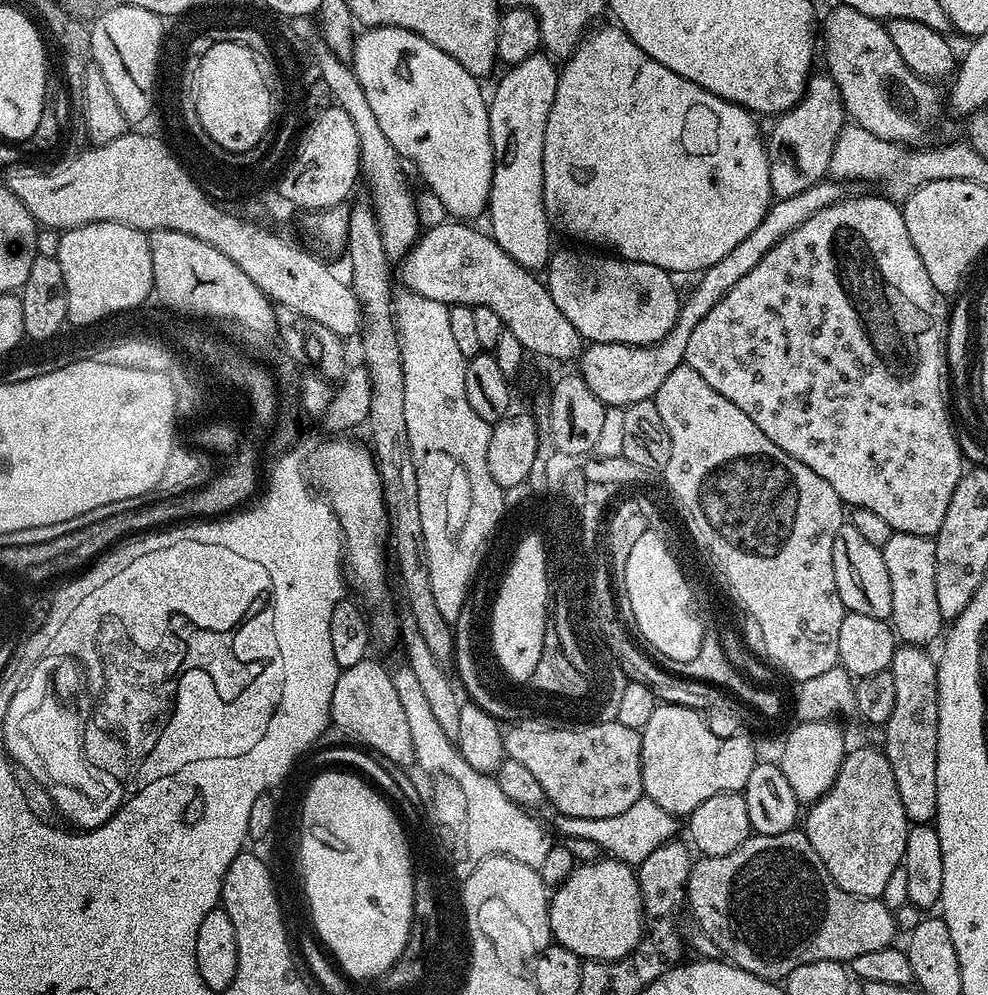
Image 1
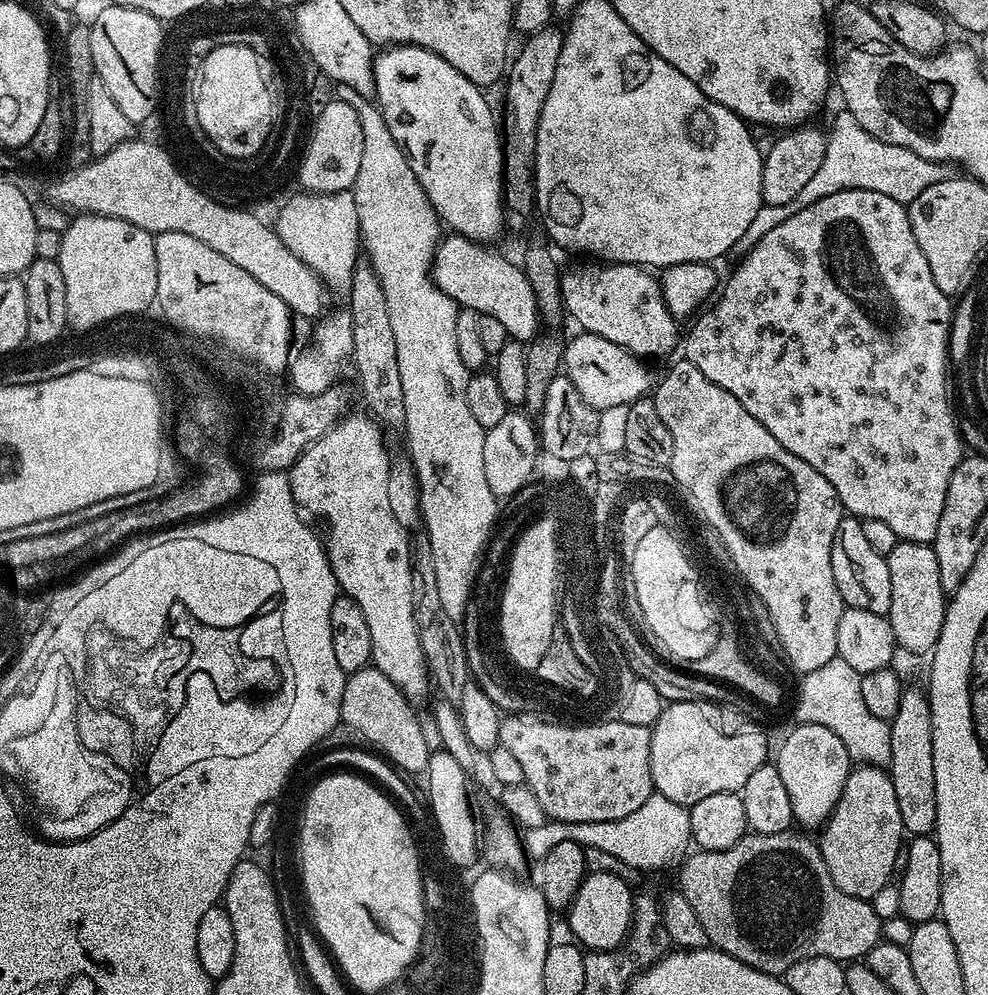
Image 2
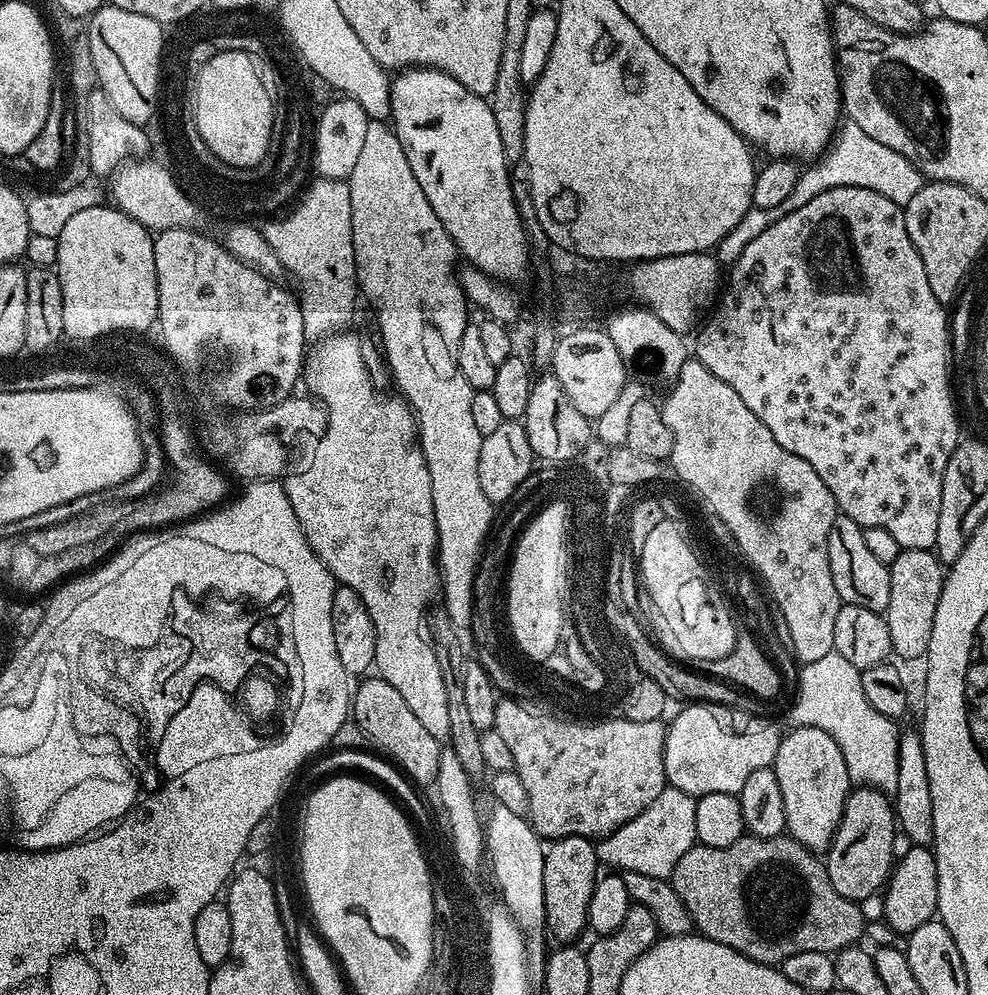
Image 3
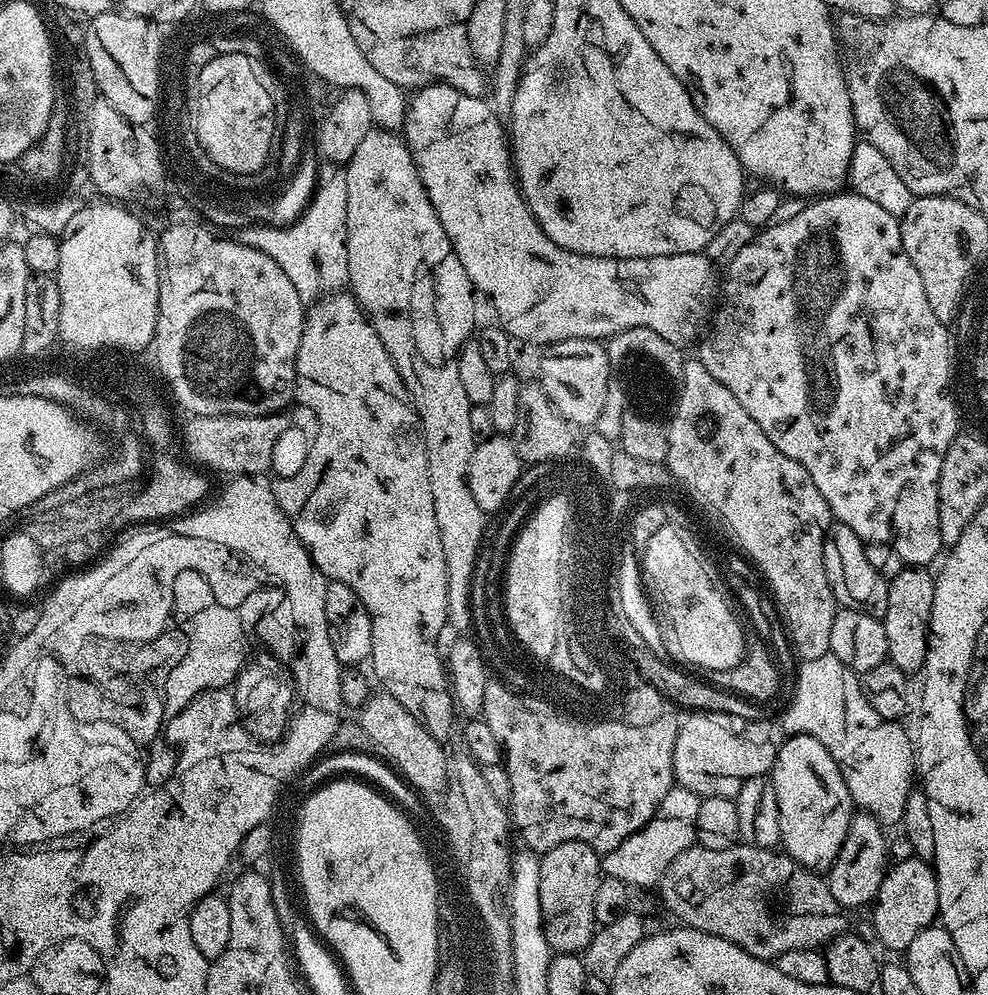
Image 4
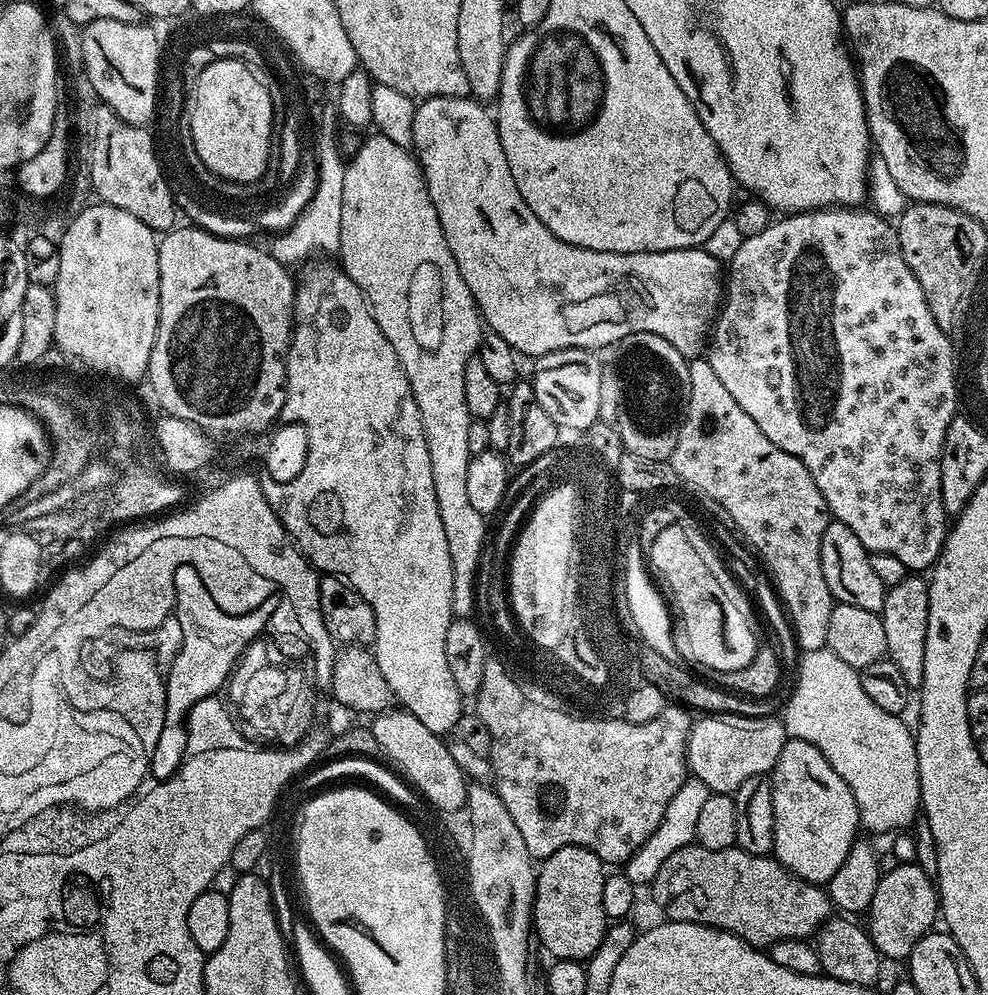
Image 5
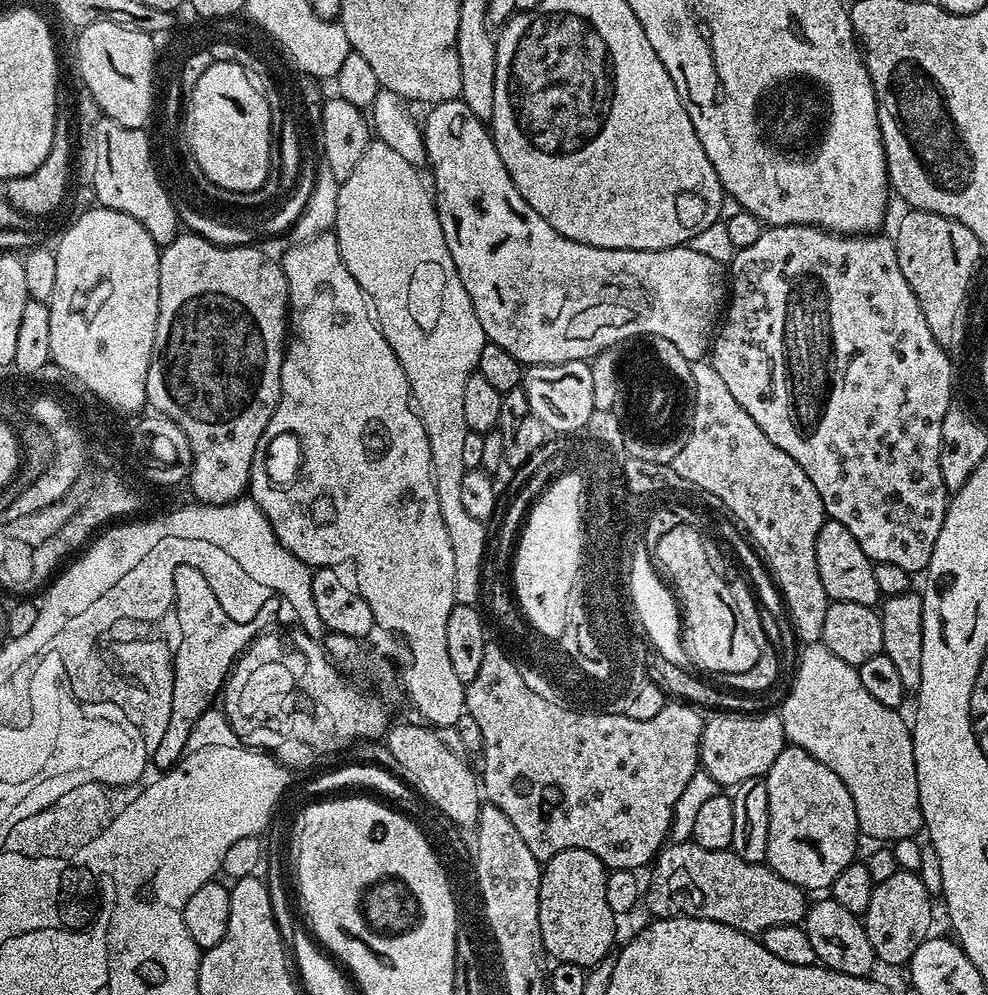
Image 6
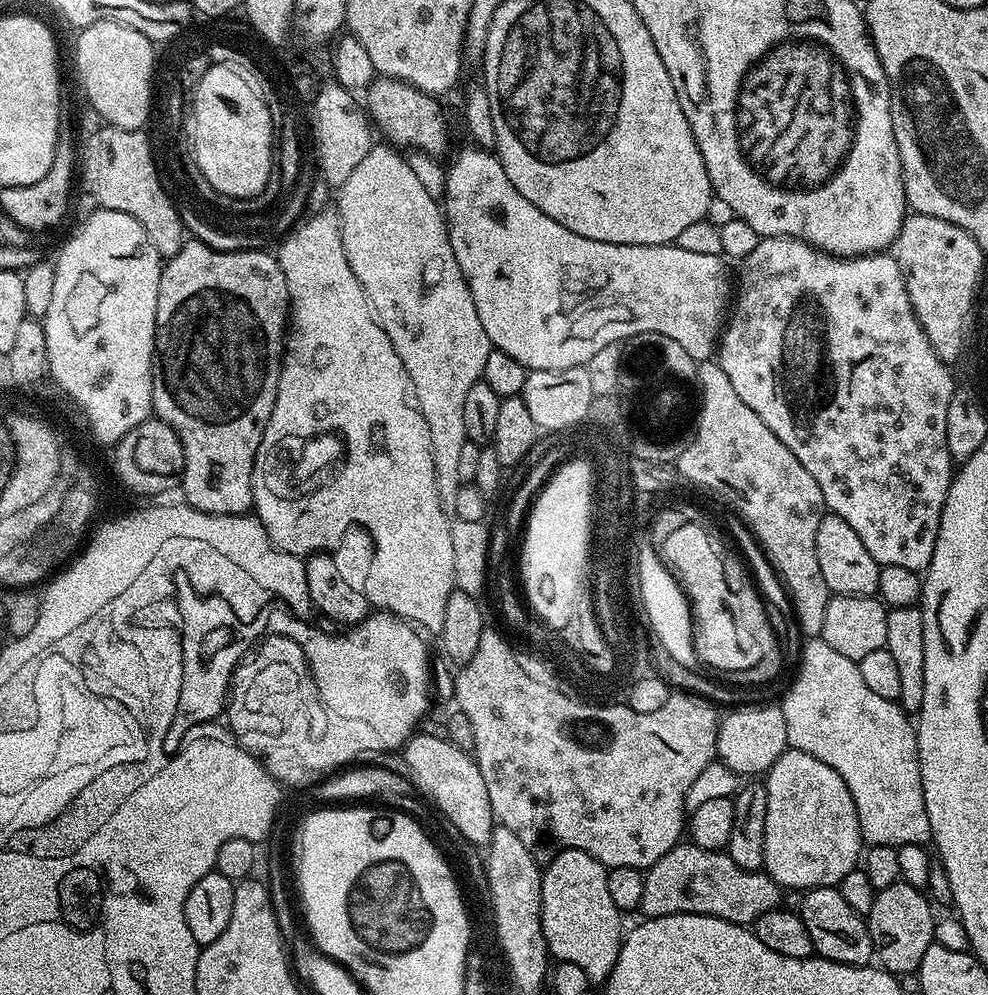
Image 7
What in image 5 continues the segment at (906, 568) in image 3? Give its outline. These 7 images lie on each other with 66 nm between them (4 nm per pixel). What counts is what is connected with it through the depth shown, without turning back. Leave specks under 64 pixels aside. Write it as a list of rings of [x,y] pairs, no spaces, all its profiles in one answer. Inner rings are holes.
[[[907,574],[897,585],[884,593],[884,605],[880,611],[882,630],[886,630],[886,656],[898,666],[909,689],[919,689],[924,683],[926,670],[926,626],[930,618],[930,594],[923,575]]]

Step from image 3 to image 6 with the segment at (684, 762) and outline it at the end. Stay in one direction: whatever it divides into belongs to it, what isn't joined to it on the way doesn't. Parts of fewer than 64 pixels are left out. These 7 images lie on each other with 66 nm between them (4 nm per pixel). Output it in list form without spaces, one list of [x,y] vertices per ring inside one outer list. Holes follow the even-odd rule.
[[[717,711],[704,721],[700,762],[703,771],[708,772],[718,786],[735,786],[746,782],[746,778],[767,777],[770,766],[774,766],[774,758],[778,758],[785,746],[784,727],[775,711],[759,714]]]

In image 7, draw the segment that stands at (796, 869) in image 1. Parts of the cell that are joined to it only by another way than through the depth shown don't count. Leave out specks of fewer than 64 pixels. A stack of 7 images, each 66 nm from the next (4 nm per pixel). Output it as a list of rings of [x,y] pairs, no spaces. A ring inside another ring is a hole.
[[[681,842],[644,872],[639,911],[648,918],[702,914],[752,926],[758,918],[762,918],[762,914],[781,903],[780,895],[780,885],[773,882],[767,872],[742,870],[742,866],[738,866],[738,862],[734,862],[727,851],[702,850],[702,846],[697,844]]]

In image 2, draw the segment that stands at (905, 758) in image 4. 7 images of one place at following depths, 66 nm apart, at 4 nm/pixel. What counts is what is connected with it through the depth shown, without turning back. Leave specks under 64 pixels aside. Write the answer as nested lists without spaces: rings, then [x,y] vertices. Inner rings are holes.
[[[834,659],[818,670],[810,670],[799,677],[800,689],[796,692],[796,720],[802,724],[826,726],[842,738],[848,757],[860,766],[884,766],[890,758],[889,721],[874,718],[862,702],[861,673],[852,669],[846,661]]]

